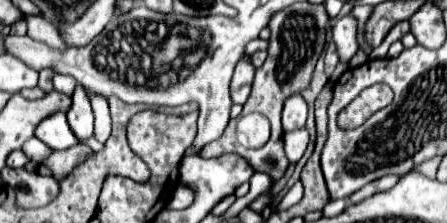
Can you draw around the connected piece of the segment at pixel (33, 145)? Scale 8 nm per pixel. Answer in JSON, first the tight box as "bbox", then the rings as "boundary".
{"bbox":[23,138,53,162],"boundary":[[[37,138],[27,140],[23,146],[27,146],[27,150],[29,150],[29,160],[33,160],[33,162],[43,162],[43,160],[53,152],[47,144],[43,144],[43,142],[37,140]]]}

